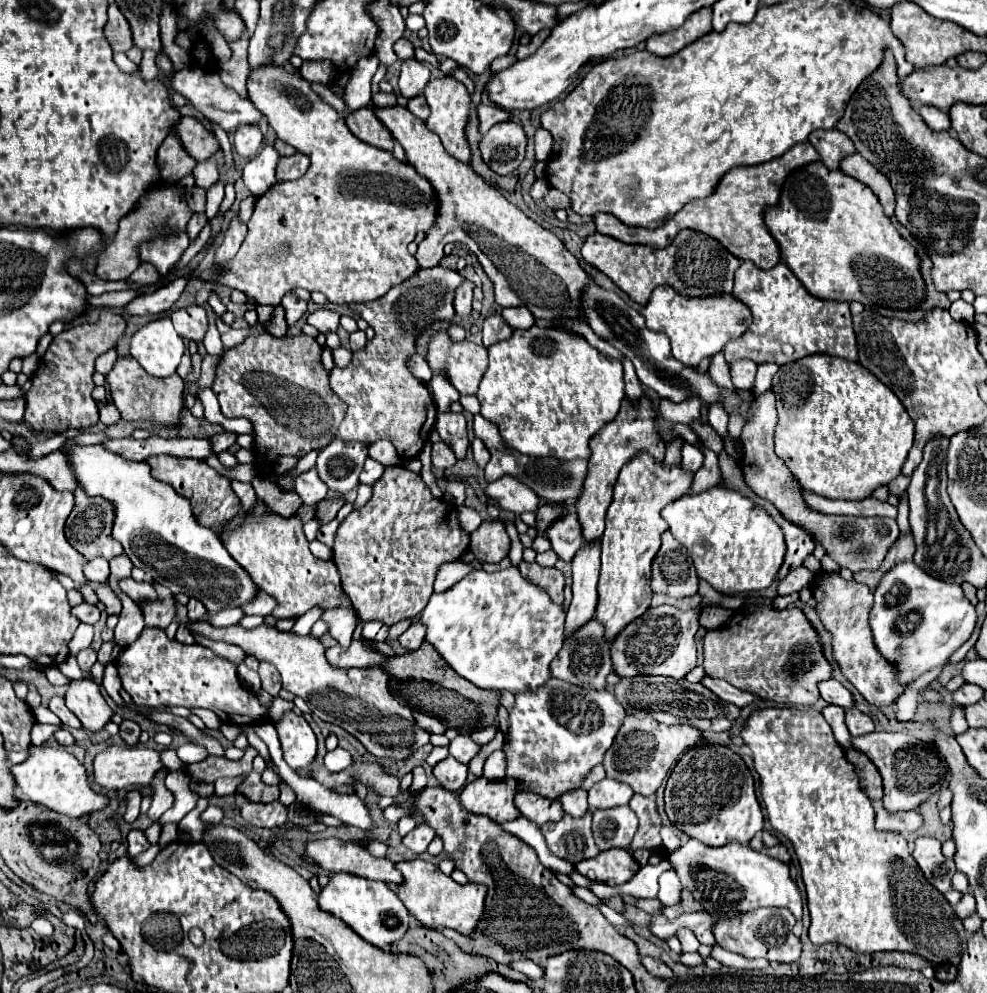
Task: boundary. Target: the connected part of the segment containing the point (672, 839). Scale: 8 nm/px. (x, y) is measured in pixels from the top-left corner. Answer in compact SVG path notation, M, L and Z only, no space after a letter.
M661 827L661 837L663 837L663 845L665 845L667 851L675 851L675 849L679 849L681 841L679 841L679 837L677 837L671 829Z

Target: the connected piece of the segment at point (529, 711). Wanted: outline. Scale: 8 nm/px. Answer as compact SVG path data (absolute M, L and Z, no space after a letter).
M555 677L537 691L517 693L515 705L509 709L509 729L503 745L507 777L523 783L521 791L537 793L551 801L579 789L591 769L603 763L603 755L625 715L623 705L607 689L591 691Z

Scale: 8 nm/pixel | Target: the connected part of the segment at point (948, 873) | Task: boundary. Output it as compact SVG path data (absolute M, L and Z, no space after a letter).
M921 837L915 841L913 859L921 867L927 881L937 887L941 893L951 889L951 877L955 873L953 859L943 857L941 853L941 841L931 837Z

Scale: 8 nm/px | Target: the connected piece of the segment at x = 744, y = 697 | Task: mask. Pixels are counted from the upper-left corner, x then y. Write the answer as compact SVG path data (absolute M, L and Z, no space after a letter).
M703 677L701 681L705 687L709 687L719 699L727 701L727 703L733 703L737 707L745 707L745 705L751 705L755 701L759 701L759 697L755 693L747 693L747 691L741 691L737 687L733 687L731 683L723 681L723 679L713 679L713 677Z

